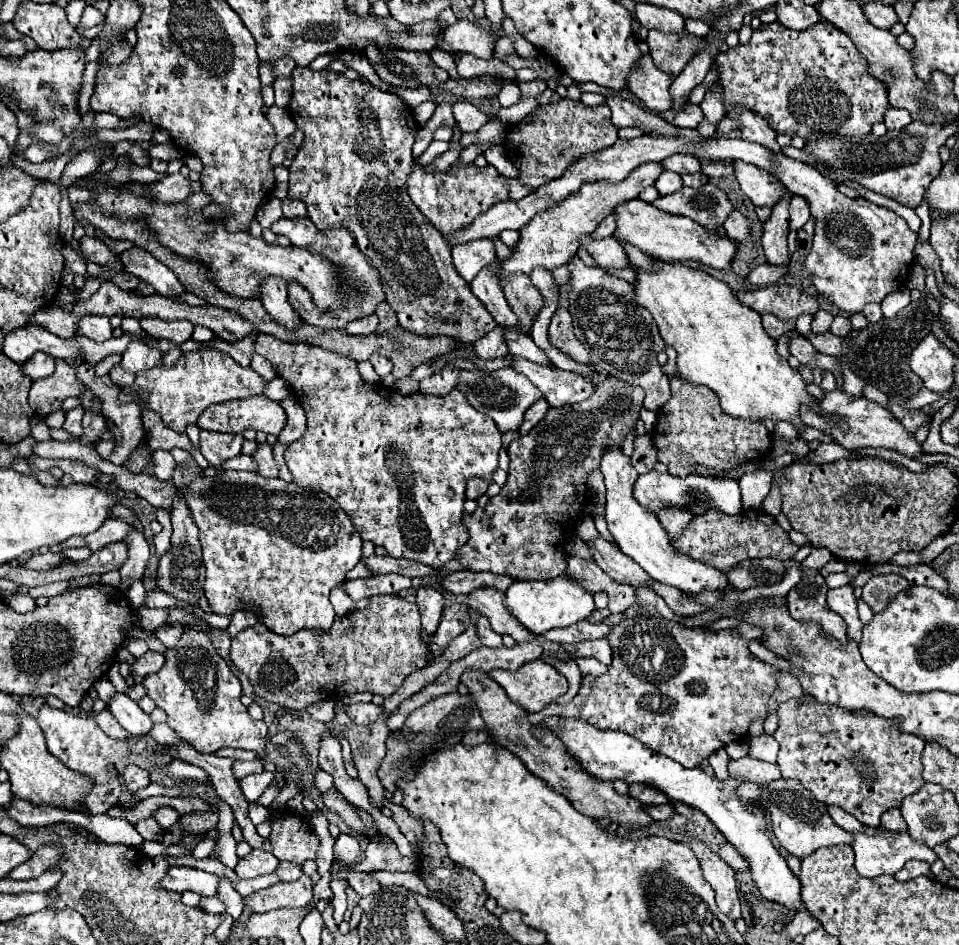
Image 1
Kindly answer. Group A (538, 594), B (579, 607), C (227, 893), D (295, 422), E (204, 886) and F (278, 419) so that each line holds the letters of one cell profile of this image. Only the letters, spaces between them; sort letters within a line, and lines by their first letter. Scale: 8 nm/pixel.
A B
C
D
E
F

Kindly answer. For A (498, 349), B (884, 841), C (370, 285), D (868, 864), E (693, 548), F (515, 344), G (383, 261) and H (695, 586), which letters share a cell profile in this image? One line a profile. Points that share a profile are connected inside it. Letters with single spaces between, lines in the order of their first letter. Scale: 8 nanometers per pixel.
A
B D
C
E
F
G
H

